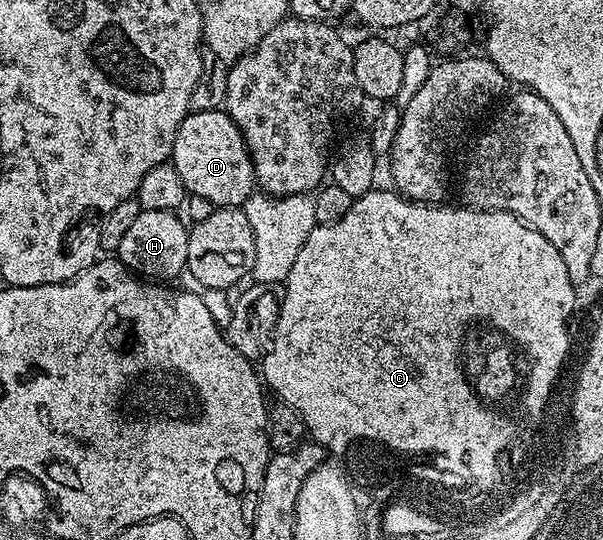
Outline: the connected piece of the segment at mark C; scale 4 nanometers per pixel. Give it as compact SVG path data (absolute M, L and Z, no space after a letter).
M374 187L362 197L354 200L351 211L347 211L347 215L343 215L343 219L339 219L339 223L334 225L316 224L307 235L307 243L303 243L298 257L295 258L295 263L291 267L291 275L287 275L287 279L283 282L285 298L281 301L281 314L277 317L277 330L273 333L273 346L270 349L268 346L263 357L263 362L265 361L263 381L272 392L274 389L281 396L278 398L284 404L292 407L304 419L308 436L317 444L322 445L330 454L334 453L336 449L341 449L341 445L345 445L345 441L353 441L353 437L381 437L381 441L389 441L389 445L398 445L400 449L414 449L417 453L436 451L441 460L441 465L446 465L448 469L453 469L457 473L465 473L468 477L482 477L486 483L489 483L493 481L493 476L497 473L497 460L500 459L501 452L505 448L506 452L514 444L515 438L513 436L517 433L517 424L520 421L529 421L532 417L540 418L546 412L557 379L567 365L565 356L569 353L569 316L572 315L573 304L577 301L576 295L573 294L575 286L571 275L567 275L567 267L563 264L563 258L559 255L559 251L555 251L555 247L551 247L551 243L547 243L547 239L543 239L543 235L539 235L539 231L535 231L515 215L491 211L490 209L460 208L452 209L449 203L411 201L402 197L392 188L380 189L380 187Z

